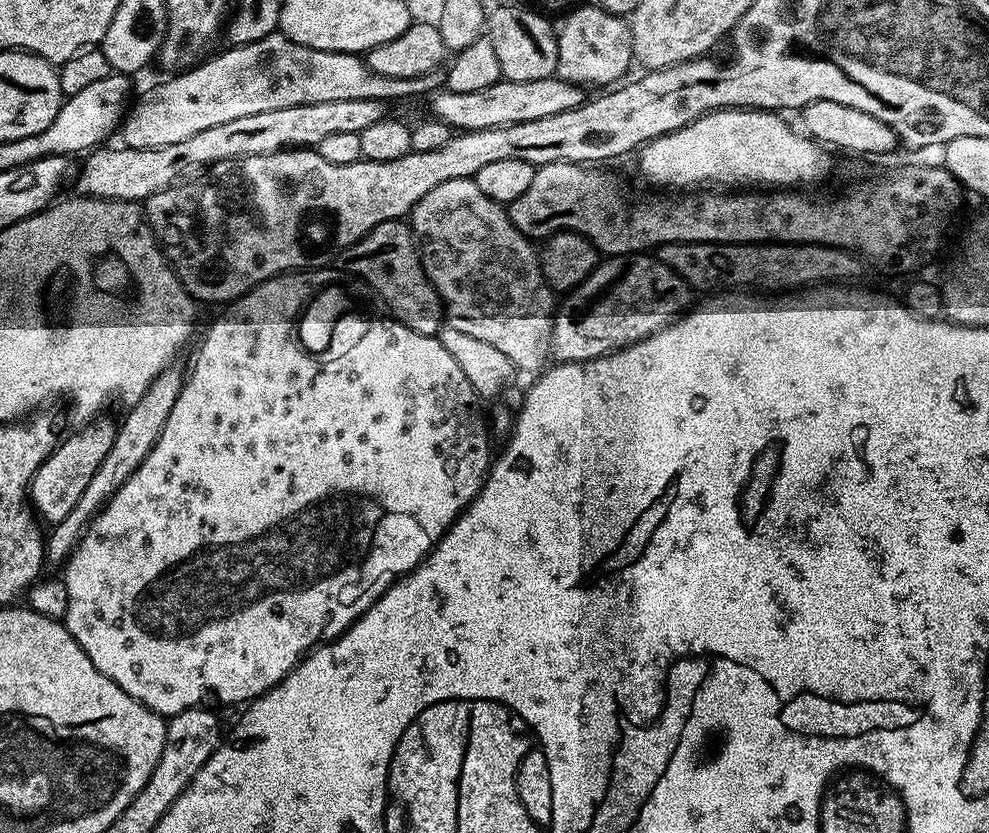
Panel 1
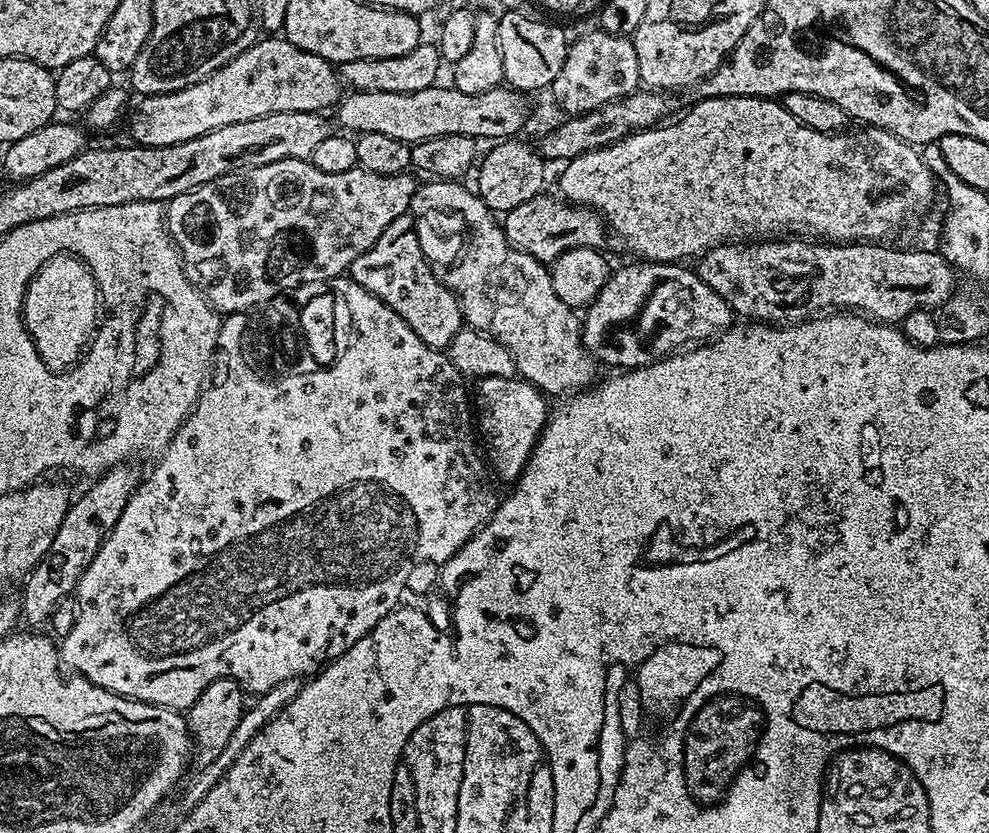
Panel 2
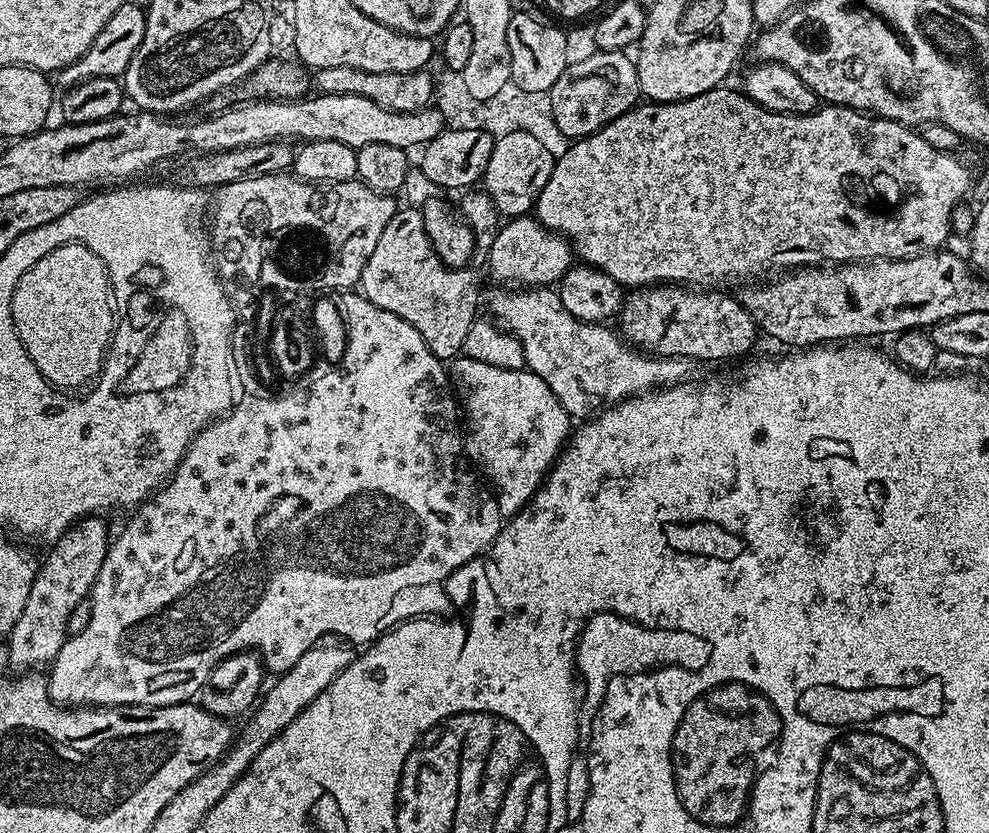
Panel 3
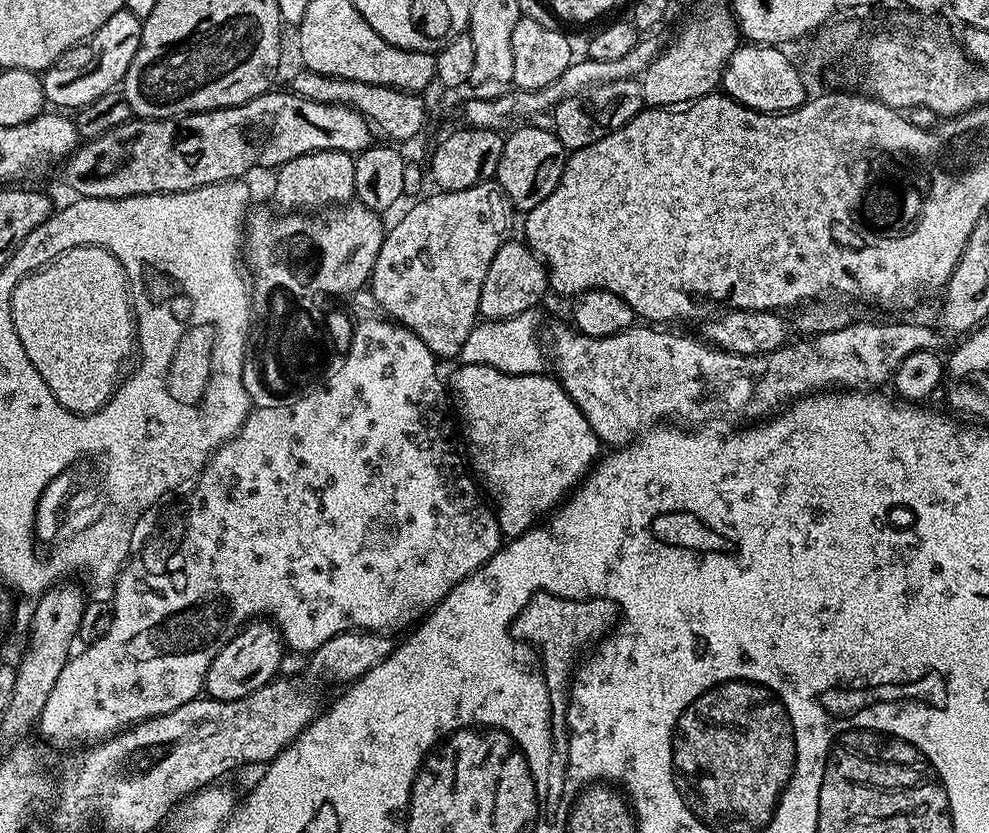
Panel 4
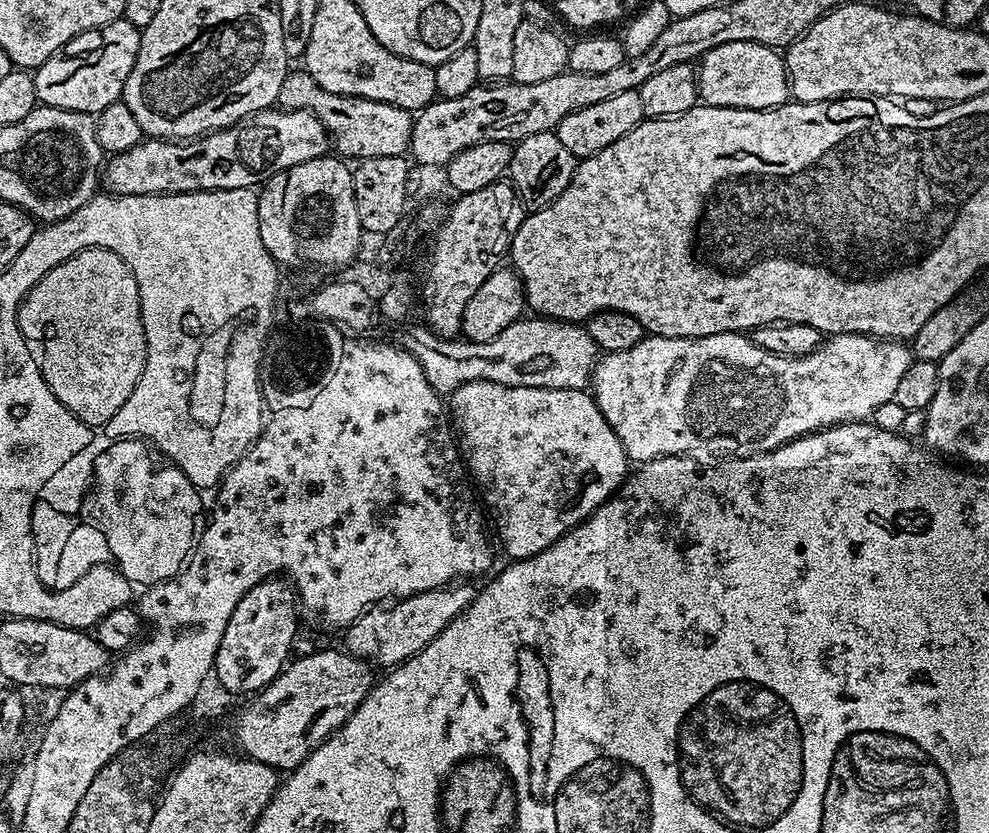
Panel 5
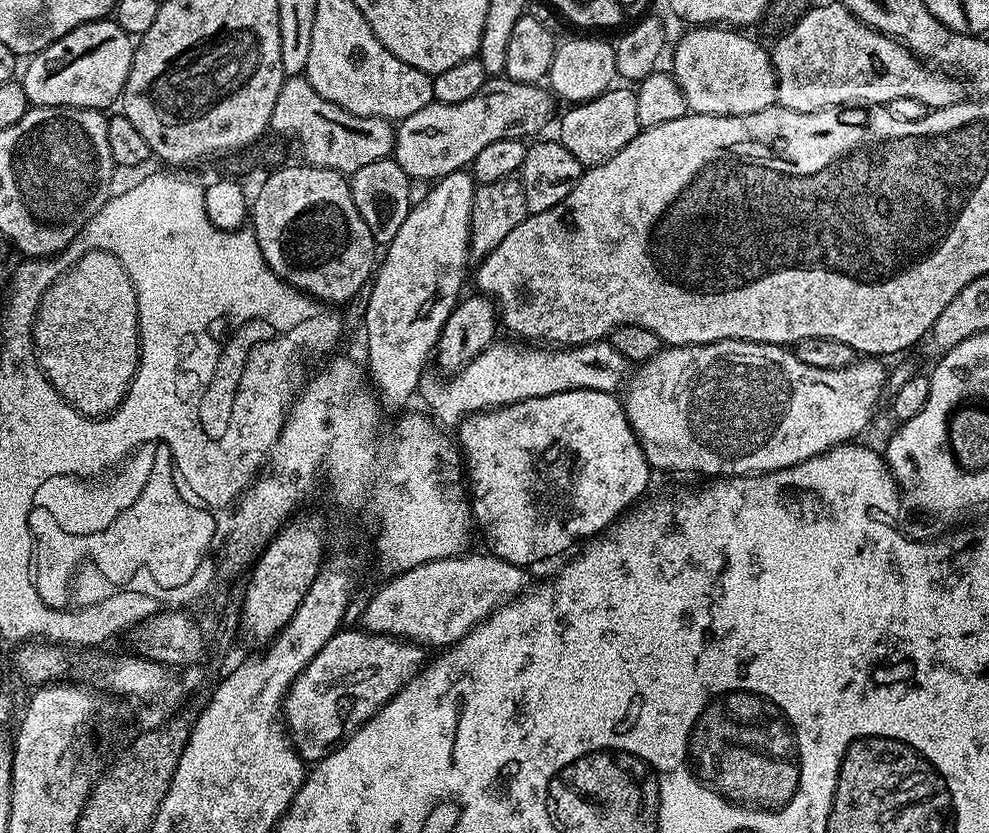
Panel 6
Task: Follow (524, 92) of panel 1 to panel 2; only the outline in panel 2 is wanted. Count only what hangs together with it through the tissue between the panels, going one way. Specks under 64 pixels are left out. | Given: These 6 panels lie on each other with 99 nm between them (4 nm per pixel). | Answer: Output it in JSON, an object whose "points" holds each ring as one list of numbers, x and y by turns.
{"points":[[507,86,486,90,486,94,462,94,462,90,455,87,430,87,426,90,414,90,414,94,352,90,341,99,335,109,334,120,339,127,340,124,344,127,341,129,349,133,386,134,389,138,398,138,409,146,435,136,471,136,481,141,484,139,487,142,499,142,515,137,525,127,530,111,528,100,525,93]]}

